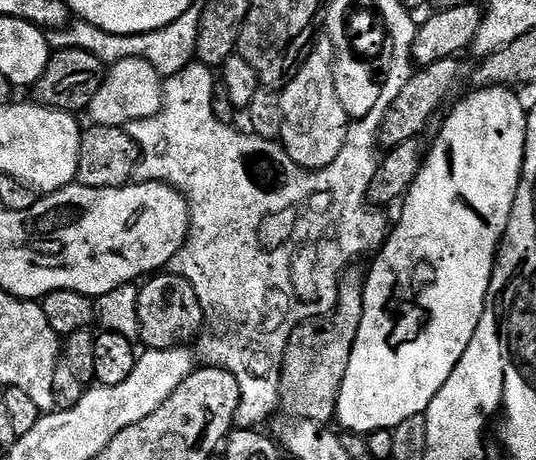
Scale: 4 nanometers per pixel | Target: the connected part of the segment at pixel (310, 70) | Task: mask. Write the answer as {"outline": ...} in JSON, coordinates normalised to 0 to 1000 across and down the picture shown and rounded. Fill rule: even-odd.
{"outline":[[[604,80],[573,113],[552,161],[521,200],[526,228],[526,289],[521,309],[549,352],[575,372],[591,372],[631,341],[649,304],[653,261],[623,193],[619,91]]]}

